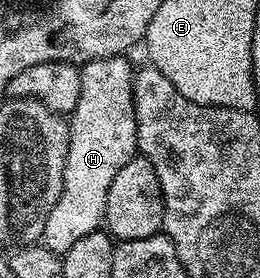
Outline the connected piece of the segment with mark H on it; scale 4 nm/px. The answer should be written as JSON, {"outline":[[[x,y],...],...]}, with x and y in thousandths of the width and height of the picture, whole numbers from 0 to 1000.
{"outline":[[[477,201],[419,216],[350,216],[308,245],[300,381],[269,406],[262,550],[246,615],[246,680],[177,784],[150,874],[215,921],[242,924],[285,871],[331,856],[400,806],[408,698],[438,626],[527,558],[523,410],[508,349],[515,230]]]}

